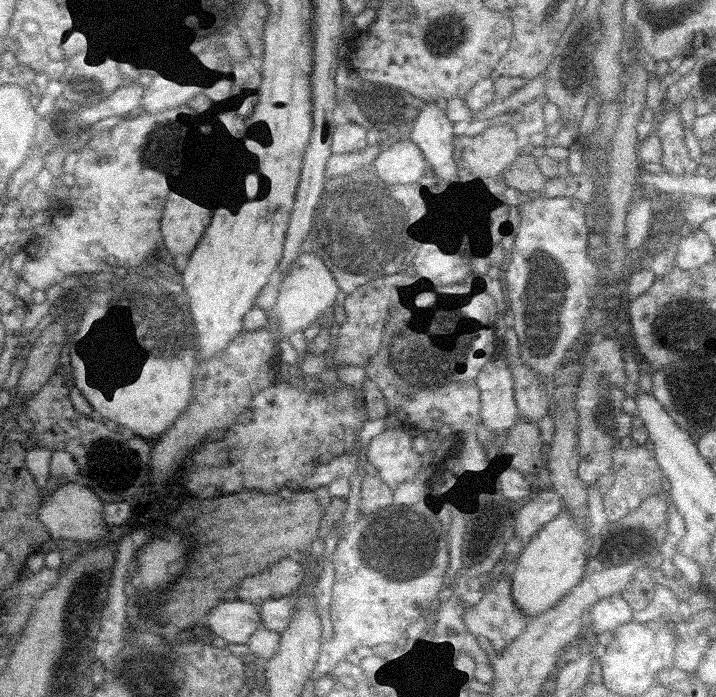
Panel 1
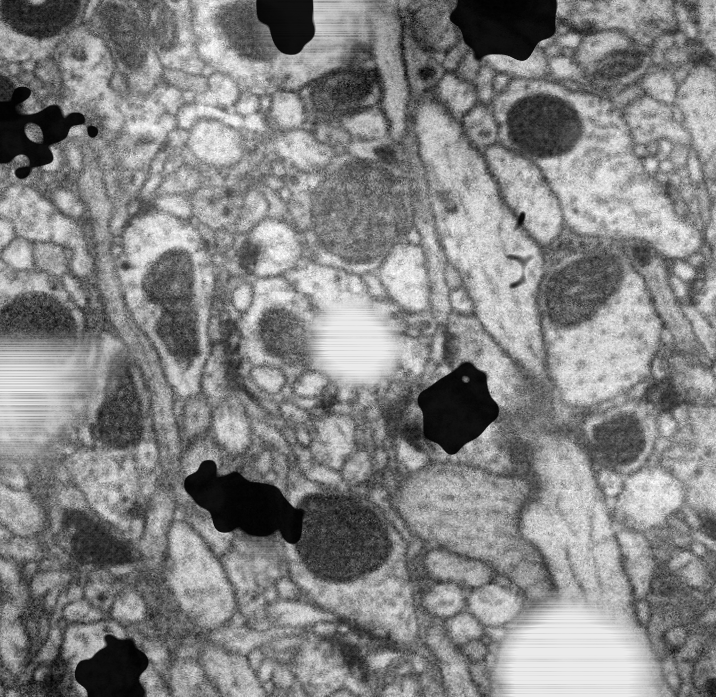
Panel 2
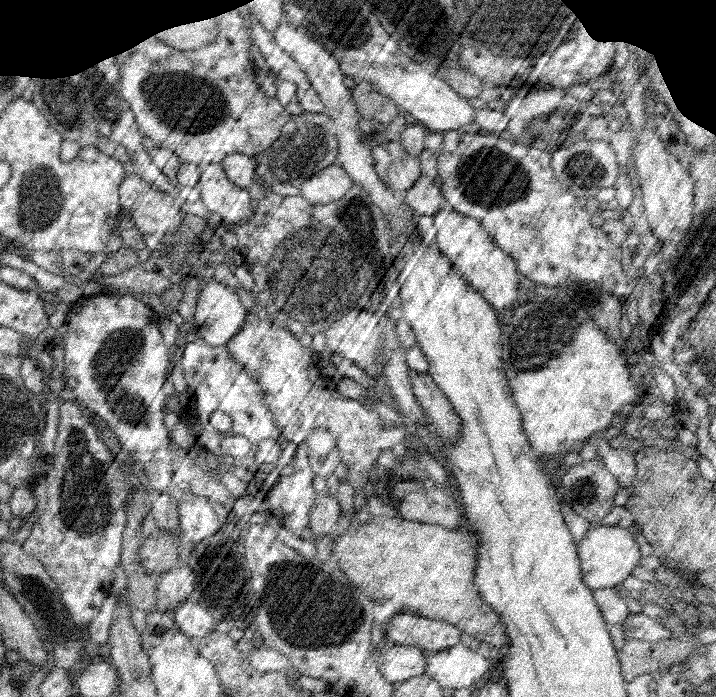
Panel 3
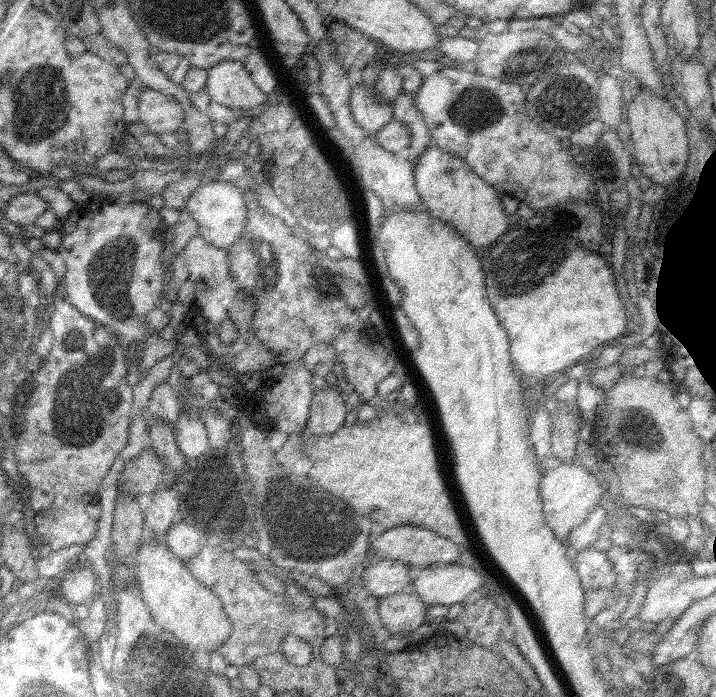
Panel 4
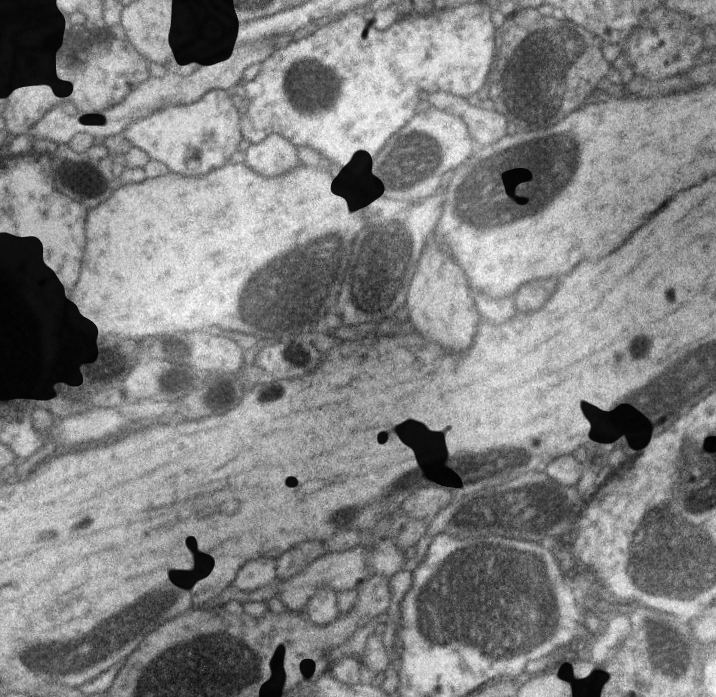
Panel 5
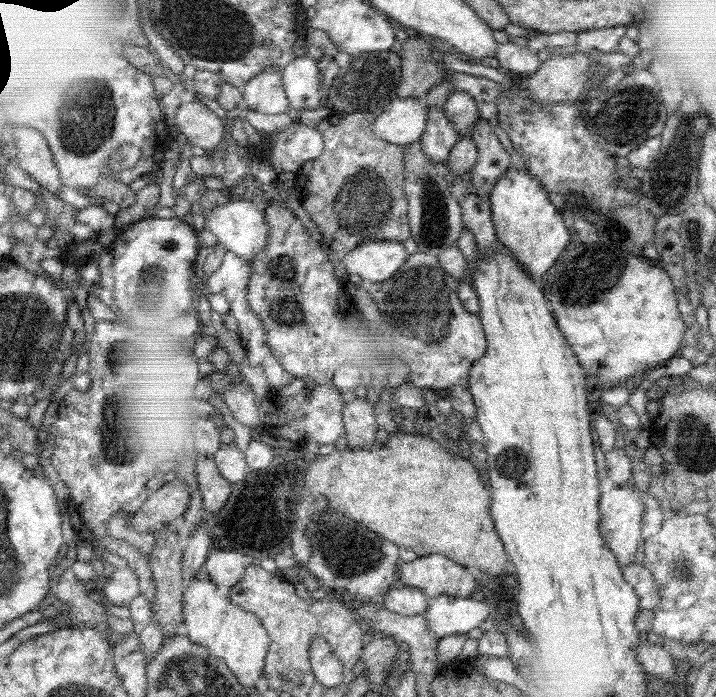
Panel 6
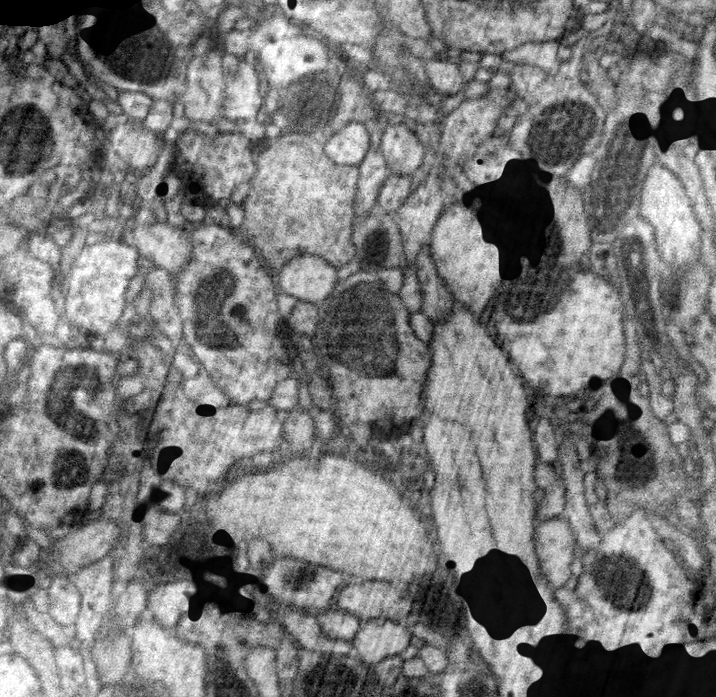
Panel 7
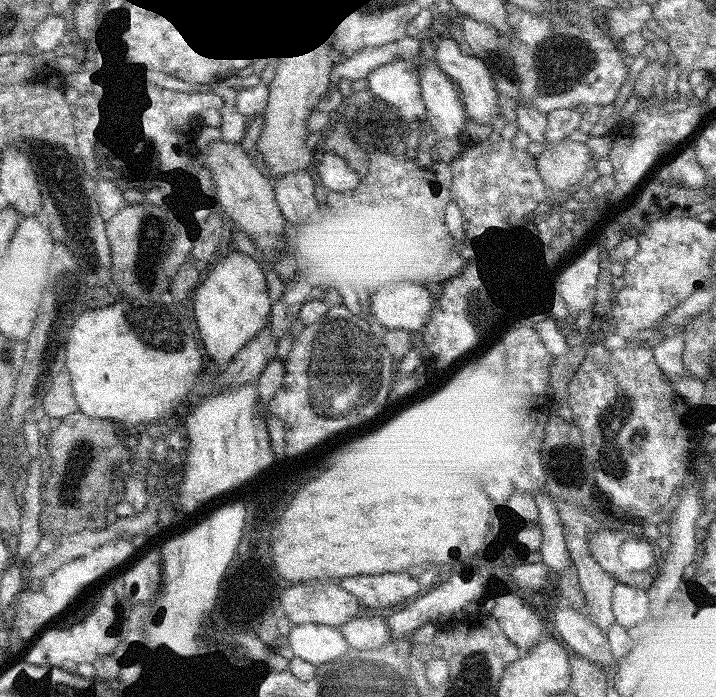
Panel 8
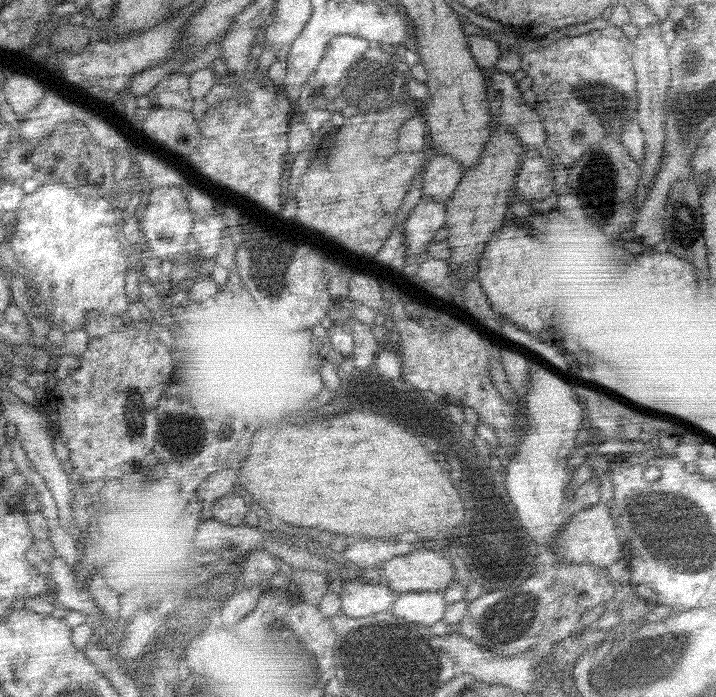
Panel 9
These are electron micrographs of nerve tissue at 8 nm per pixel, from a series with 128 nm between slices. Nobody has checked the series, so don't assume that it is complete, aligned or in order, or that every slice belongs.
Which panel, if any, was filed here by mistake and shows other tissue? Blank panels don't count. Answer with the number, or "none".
5

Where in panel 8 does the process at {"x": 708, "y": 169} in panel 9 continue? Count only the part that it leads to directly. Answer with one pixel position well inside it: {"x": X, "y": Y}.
{"x": 18, "y": 180}

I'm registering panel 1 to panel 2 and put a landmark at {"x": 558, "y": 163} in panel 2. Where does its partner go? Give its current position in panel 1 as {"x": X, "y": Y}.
{"x": 156, "y": 186}

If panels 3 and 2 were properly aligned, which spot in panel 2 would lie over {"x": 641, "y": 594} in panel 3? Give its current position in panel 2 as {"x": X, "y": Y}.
{"x": 671, "y": 545}

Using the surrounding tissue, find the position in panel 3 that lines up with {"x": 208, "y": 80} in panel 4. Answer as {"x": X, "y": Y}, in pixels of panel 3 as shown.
{"x": 194, "y": 174}

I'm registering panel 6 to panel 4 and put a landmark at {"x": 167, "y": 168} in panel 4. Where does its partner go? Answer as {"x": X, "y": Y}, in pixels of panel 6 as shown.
{"x": 207, "y": 188}

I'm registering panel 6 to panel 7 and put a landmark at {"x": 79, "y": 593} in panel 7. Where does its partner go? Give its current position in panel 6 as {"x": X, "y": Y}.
{"x": 134, "y": 567}

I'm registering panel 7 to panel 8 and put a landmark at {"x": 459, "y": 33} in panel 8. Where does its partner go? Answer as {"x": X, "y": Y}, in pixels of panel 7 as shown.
{"x": 226, "y": 10}

